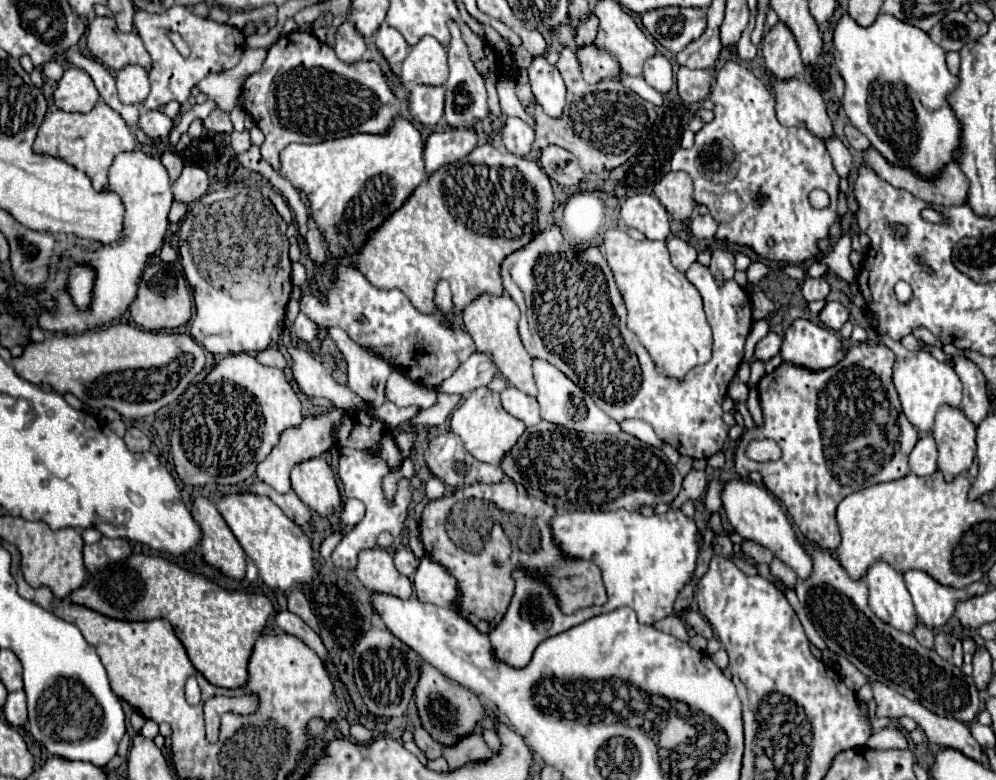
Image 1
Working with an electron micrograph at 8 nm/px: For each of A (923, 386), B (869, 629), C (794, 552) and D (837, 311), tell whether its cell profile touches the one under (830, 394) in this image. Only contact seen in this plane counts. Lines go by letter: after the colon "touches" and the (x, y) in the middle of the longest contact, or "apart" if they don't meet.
A: touches (895, 387)
B: touches (819, 546)
C: touches (782, 507)
D: apart

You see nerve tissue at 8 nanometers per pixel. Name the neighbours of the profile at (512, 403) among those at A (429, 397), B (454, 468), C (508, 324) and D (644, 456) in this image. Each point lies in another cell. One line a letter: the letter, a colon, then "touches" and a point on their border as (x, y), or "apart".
A: apart
B: apart
C: touches (522, 391)
D: touches (534, 425)

